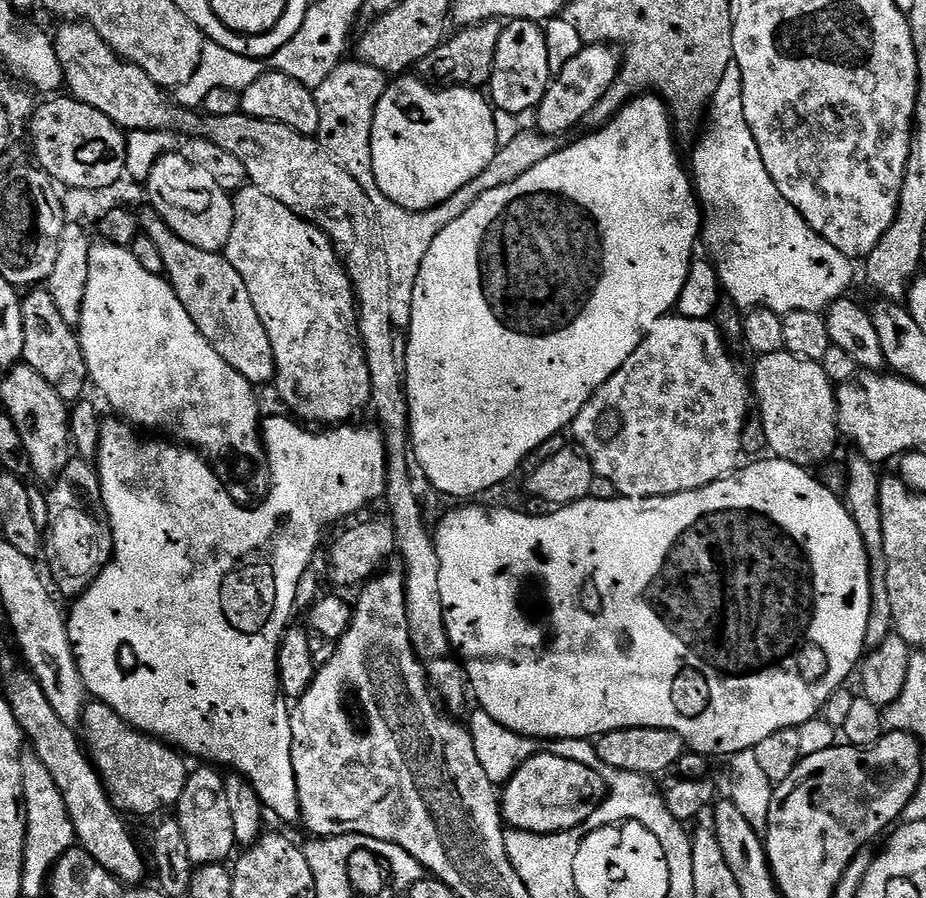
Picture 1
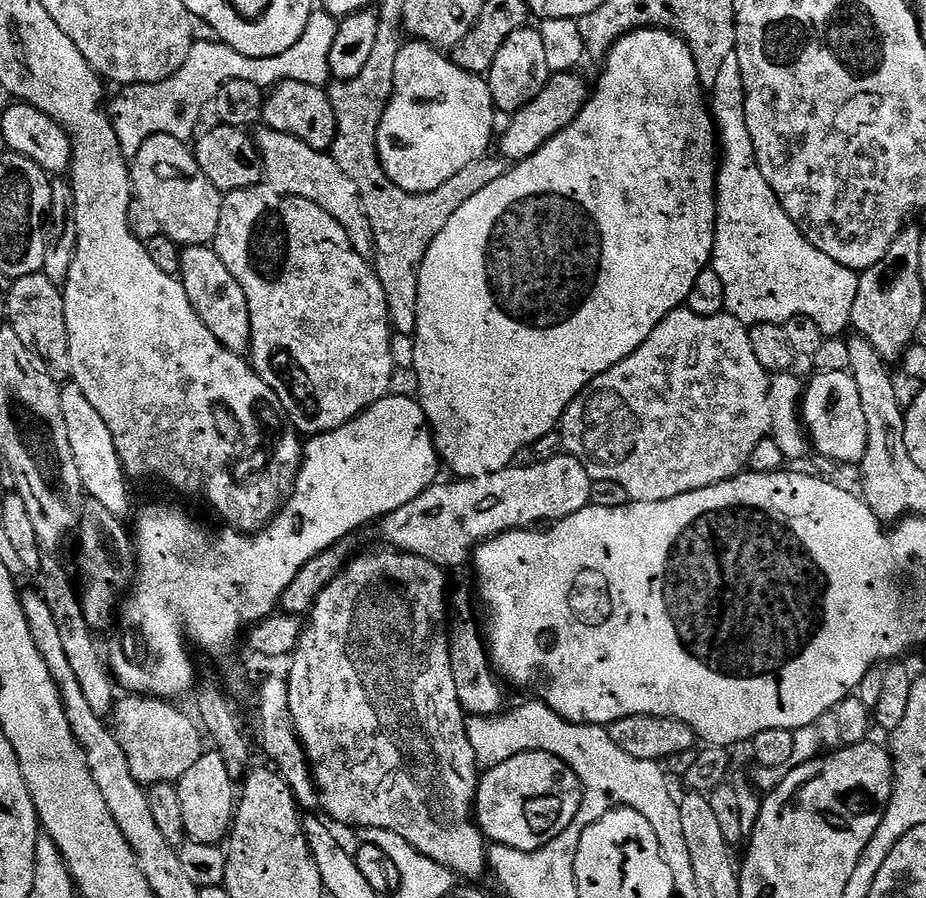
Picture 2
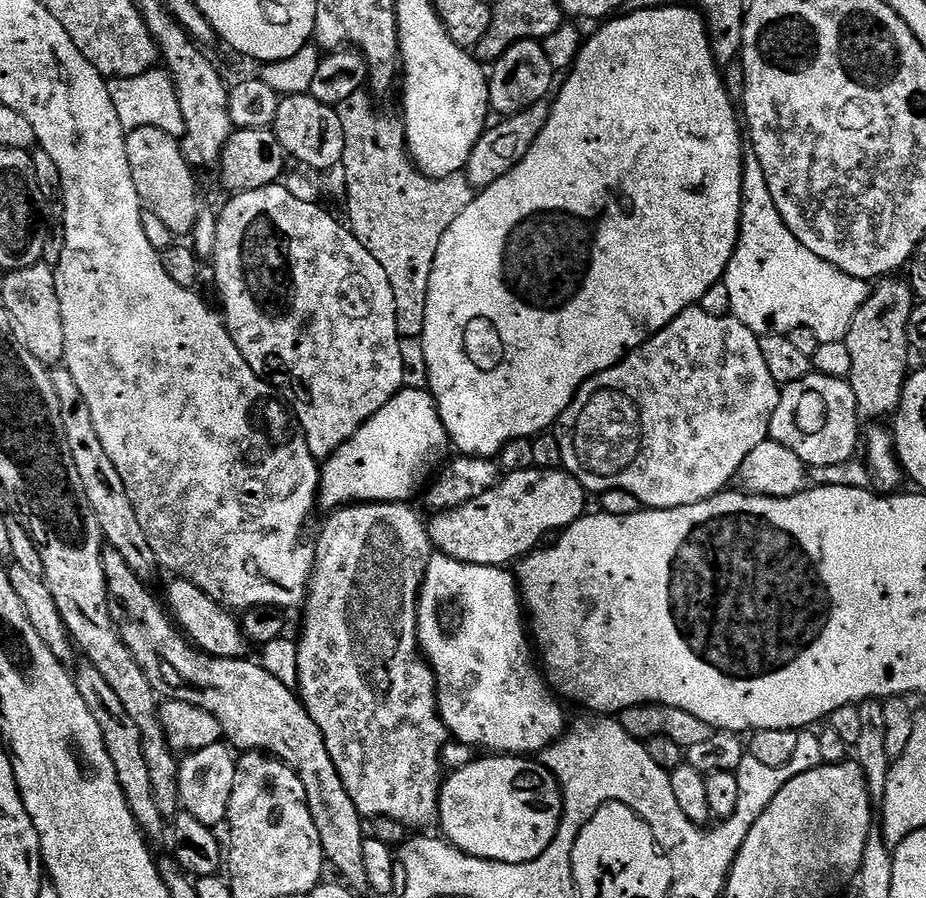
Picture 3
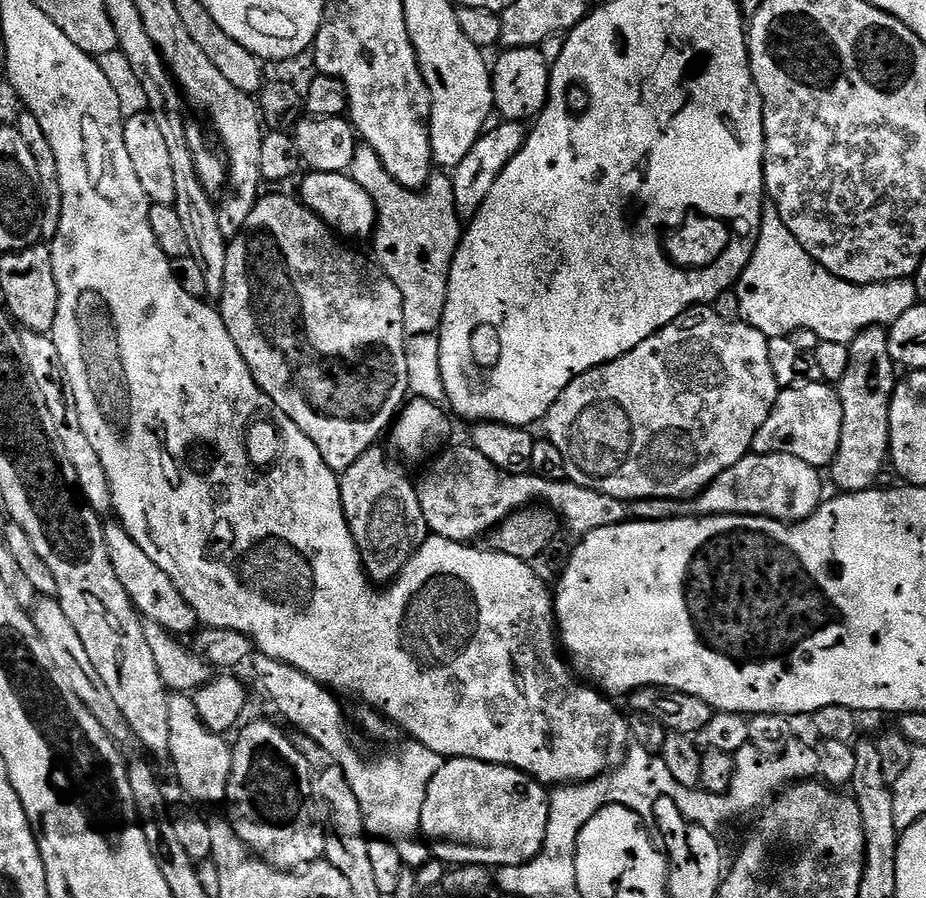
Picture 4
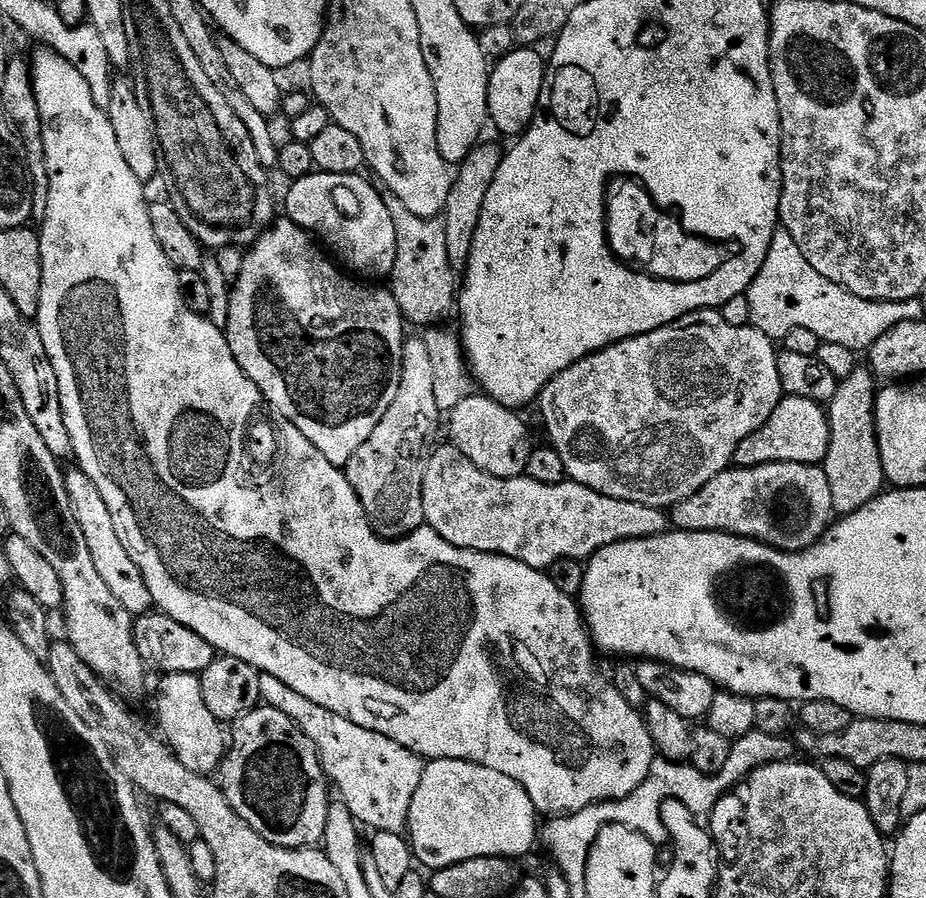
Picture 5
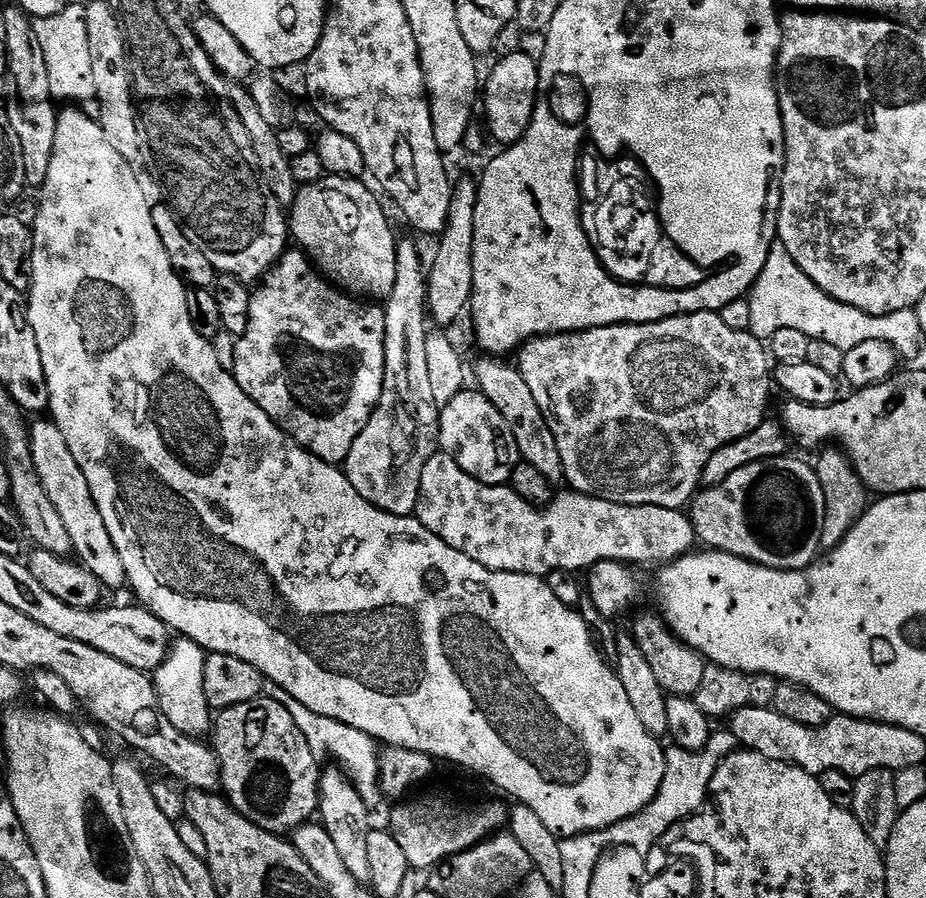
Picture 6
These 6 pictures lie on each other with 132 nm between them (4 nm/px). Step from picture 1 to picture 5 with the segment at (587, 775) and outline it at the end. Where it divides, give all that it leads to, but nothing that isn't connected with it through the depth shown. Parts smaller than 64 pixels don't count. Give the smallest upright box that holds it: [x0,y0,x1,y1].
[406,760,538,870]

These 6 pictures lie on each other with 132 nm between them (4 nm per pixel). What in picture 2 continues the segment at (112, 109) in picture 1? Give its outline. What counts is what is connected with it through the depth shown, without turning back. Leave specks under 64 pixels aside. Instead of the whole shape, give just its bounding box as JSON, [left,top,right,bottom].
[254,126,376,258]

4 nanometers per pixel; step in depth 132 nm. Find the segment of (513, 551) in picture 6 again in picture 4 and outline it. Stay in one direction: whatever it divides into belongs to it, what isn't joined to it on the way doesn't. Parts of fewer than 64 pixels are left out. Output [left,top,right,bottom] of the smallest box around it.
[416,443,629,542]

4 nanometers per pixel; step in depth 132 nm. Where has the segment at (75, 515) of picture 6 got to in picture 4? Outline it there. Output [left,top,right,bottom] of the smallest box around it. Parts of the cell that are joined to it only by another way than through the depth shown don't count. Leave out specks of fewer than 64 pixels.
[104,522,199,636]

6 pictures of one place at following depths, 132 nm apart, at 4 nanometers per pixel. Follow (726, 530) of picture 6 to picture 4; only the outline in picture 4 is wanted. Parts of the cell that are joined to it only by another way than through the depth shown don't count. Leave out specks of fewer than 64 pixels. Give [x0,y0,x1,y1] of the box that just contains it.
[628,454,825,522]

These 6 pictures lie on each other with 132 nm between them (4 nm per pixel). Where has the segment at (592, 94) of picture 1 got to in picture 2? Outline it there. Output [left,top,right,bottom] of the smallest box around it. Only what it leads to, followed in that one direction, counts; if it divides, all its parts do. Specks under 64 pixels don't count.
[499,72,590,162]

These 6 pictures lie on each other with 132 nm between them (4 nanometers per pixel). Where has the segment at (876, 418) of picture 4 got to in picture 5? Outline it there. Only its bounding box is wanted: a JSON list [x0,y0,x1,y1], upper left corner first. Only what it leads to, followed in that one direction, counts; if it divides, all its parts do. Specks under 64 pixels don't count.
[822,366,886,517]

